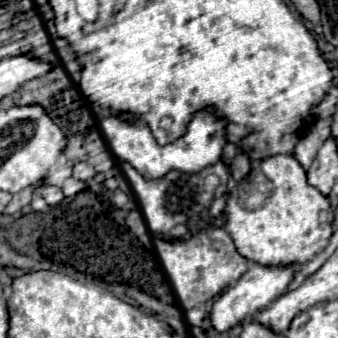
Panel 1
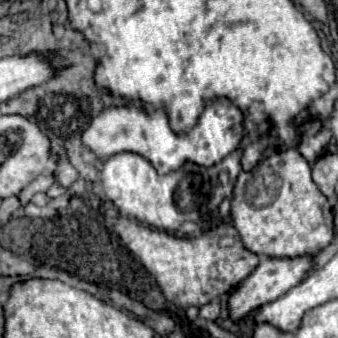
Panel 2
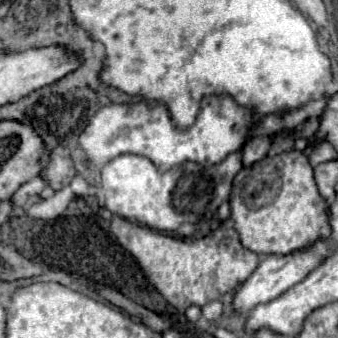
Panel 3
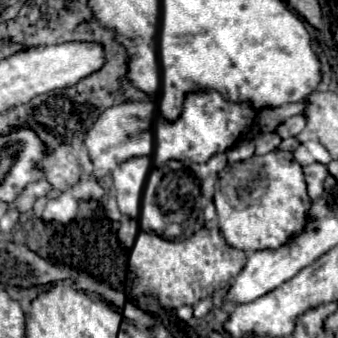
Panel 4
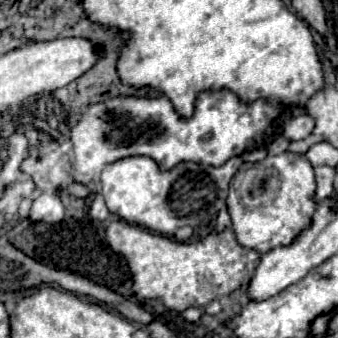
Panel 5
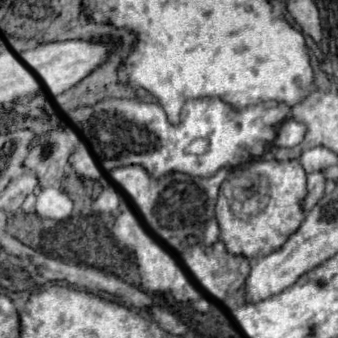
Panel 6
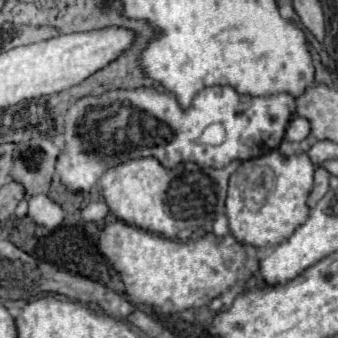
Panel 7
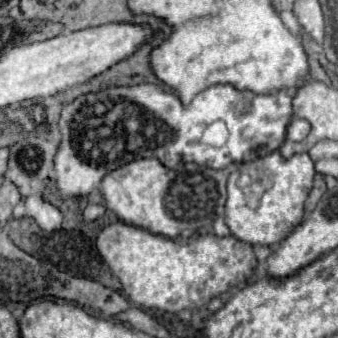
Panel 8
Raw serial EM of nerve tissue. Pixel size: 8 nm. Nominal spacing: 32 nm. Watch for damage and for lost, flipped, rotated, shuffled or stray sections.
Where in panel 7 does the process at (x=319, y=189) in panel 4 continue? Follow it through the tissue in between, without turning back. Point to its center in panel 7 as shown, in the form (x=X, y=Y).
(x=322, y=176)

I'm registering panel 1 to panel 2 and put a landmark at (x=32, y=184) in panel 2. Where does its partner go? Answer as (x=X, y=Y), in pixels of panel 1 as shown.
(x=41, y=180)

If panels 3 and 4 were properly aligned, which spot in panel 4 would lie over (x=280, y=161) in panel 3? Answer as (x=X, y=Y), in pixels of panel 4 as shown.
(x=267, y=160)

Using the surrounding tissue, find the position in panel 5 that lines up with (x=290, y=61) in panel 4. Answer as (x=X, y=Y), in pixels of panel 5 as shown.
(x=297, y=62)

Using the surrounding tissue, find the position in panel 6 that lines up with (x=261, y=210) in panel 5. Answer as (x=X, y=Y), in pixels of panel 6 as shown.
(x=252, y=218)

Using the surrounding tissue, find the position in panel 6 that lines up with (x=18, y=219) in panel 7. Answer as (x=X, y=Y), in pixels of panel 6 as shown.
(x=23, y=214)

